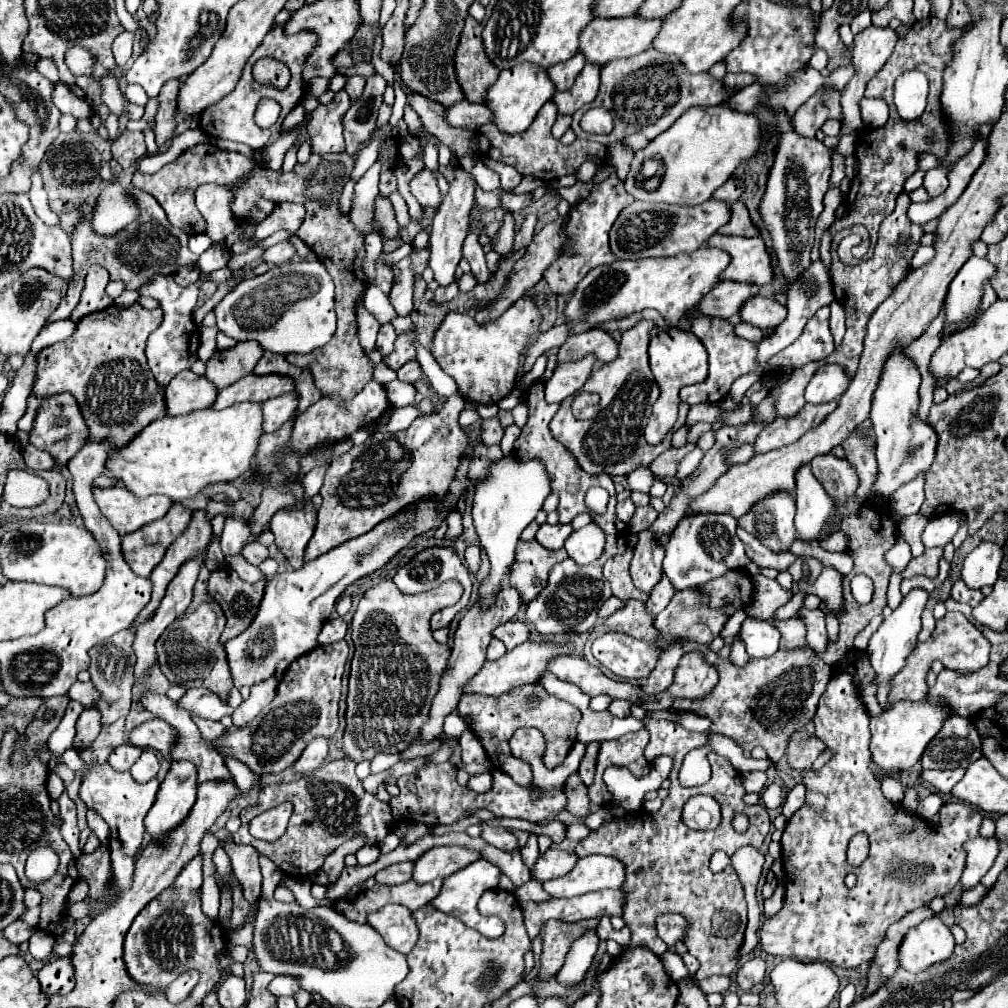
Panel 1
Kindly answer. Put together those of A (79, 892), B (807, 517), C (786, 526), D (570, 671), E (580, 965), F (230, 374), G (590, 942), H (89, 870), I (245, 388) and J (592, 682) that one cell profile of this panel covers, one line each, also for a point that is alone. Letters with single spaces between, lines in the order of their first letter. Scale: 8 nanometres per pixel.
A
B
C
D J
E G
F
H
I

